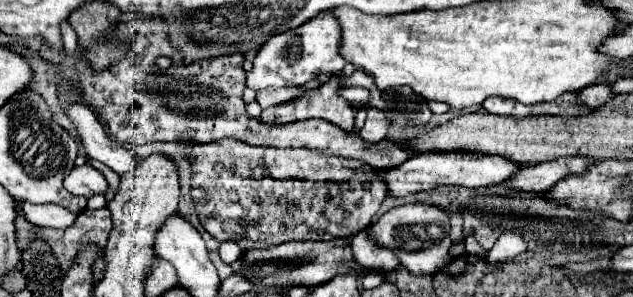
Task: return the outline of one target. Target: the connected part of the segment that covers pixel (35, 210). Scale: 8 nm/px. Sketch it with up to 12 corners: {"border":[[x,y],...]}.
{"border":[[20,202],[36,226],[68,228],[77,214],[58,204]]}

